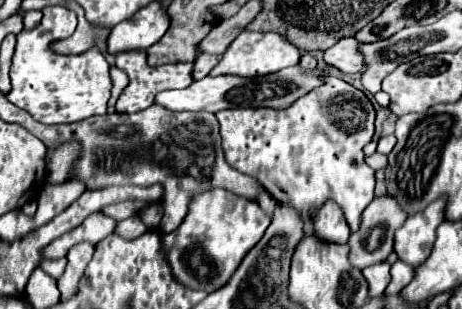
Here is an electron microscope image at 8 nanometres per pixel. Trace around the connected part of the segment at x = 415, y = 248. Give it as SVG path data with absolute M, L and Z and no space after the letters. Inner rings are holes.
M446 199L432 201L424 211L410 215L396 231L394 251L400 261L418 267L428 259L436 239L436 227L444 221L444 205Z

